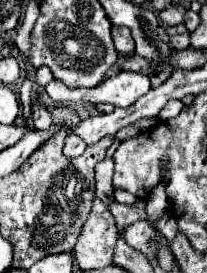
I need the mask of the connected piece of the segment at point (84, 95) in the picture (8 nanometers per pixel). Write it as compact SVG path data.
M121 71L115 77L105 79L101 85L93 89L69 89L59 79L53 79L45 87L47 95L59 103L87 101L87 103L111 103L115 107L133 105L149 89L151 89L149 77L143 73L131 73L131 71Z

